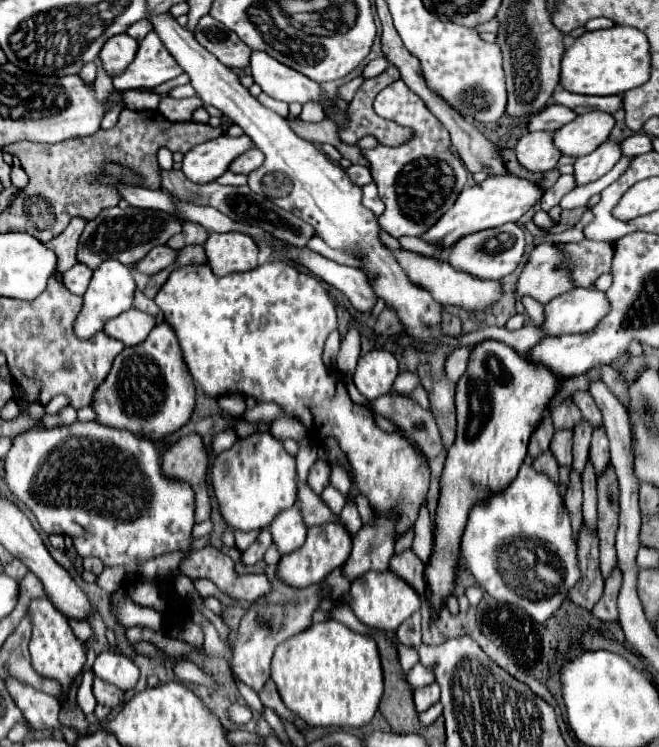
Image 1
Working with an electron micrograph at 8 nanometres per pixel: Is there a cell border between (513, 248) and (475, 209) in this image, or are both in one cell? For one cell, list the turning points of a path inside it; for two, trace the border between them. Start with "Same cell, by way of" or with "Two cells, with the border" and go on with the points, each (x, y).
Two cells, with the border (447, 249), (450, 247), (450, 244), (459, 240), (463, 235), (500, 227), (508, 222), (519, 223)

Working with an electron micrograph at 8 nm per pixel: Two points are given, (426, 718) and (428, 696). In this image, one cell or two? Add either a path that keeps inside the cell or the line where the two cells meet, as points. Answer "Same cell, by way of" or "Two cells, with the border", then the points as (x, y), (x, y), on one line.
Two cells, with the border (418, 714), (424, 713), (425, 711), (427, 711), (427, 709), (430, 709), (433, 705), (436, 705), (438, 702), (440, 702)

